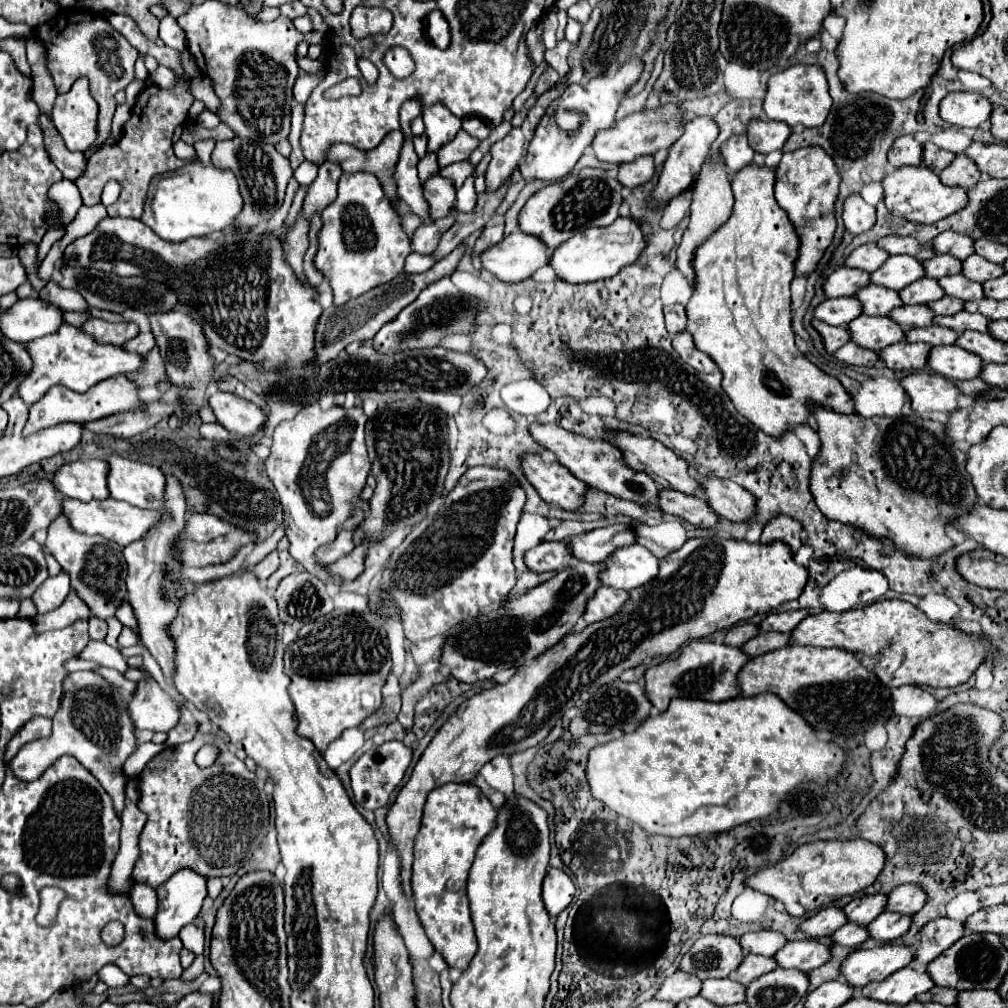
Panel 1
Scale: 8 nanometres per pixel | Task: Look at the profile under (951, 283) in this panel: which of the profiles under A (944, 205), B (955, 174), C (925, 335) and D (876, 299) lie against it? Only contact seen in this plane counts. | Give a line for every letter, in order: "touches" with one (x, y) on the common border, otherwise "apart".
A: apart
B: apart
C: apart
D: apart

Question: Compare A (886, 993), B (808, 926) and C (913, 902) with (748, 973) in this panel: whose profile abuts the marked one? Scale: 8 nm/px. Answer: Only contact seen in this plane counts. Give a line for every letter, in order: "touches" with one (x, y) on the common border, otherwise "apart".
A: apart
B: apart
C: apart

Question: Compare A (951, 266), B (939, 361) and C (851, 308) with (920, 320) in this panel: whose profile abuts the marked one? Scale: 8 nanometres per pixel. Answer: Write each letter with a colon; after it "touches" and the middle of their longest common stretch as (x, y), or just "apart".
A: apart
B: apart
C: apart

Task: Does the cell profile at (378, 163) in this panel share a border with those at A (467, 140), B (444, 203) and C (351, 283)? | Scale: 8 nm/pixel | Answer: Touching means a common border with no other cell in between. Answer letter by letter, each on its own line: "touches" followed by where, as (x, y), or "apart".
A: apart
B: apart
C: touches (378, 181)

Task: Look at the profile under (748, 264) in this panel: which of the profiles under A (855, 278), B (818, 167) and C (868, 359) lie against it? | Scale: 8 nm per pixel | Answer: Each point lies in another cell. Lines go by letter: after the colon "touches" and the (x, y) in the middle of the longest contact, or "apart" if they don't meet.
A: apart
B: touches (789, 220)
C: apart

